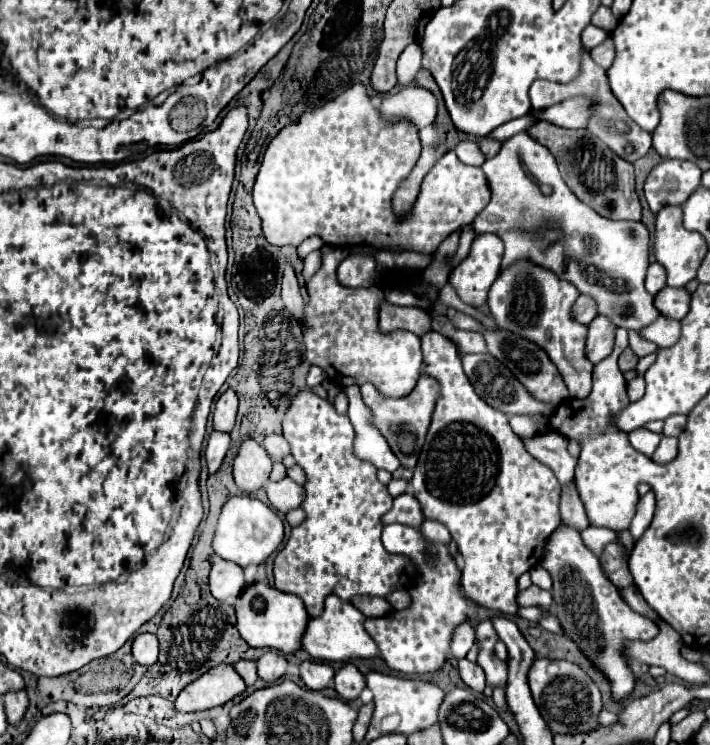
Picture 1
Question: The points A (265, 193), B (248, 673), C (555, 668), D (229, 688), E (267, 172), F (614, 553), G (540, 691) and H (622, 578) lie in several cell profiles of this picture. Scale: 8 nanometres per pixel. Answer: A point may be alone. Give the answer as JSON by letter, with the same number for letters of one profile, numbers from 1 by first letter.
{"A":1,"B":2,"C":3,"D":4,"E":1,"F":5,"G":3,"H":5}

